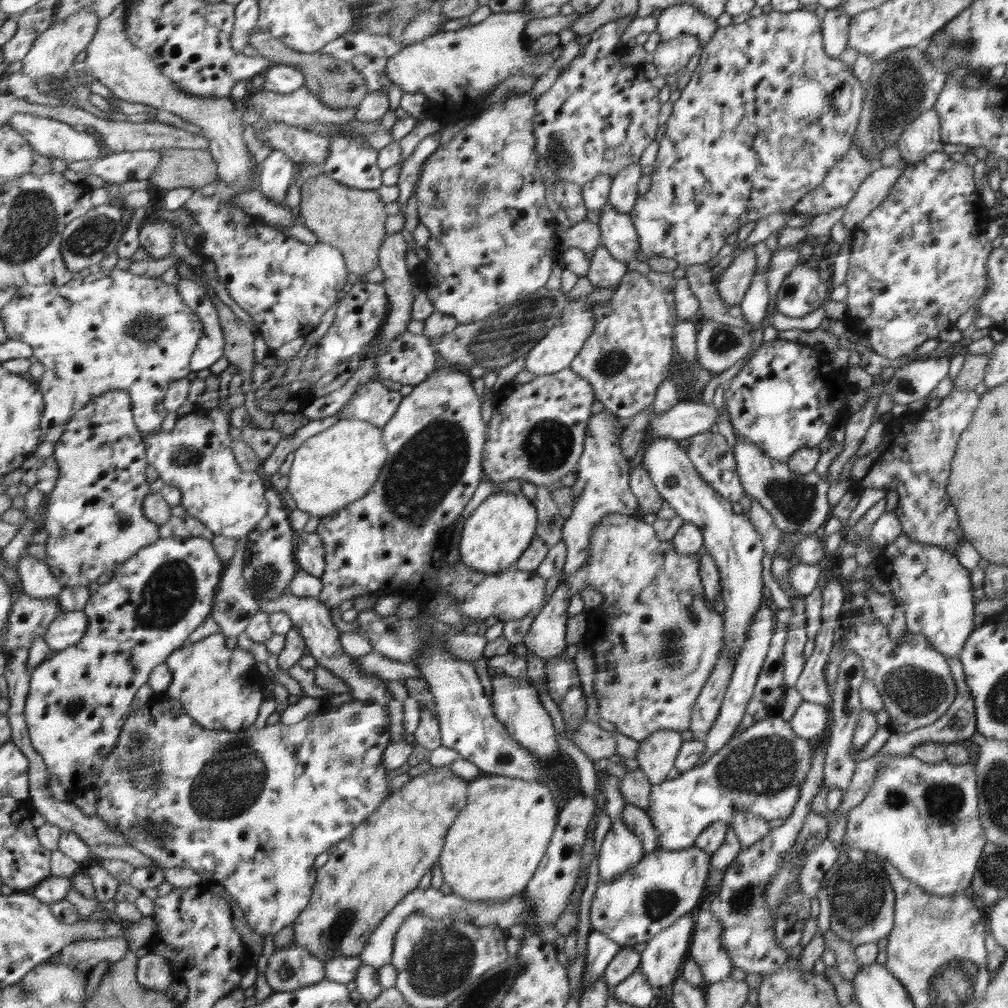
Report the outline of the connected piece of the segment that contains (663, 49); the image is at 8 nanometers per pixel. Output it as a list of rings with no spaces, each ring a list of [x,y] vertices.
[[[684,34],[677,38],[660,42],[654,54],[654,62],[658,75],[668,76],[676,74],[678,70],[686,67],[690,58],[698,52],[698,42],[696,38]]]

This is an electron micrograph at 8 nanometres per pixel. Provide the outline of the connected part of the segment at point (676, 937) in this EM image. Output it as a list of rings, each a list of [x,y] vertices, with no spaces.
[[[695,912],[685,914],[668,928],[660,930],[659,935],[652,938],[642,952],[639,969],[652,986],[655,997],[678,978],[683,962],[690,954],[695,925]]]

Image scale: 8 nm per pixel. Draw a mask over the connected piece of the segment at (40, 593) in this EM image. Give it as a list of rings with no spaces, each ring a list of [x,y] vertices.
[[[24,555],[19,566],[23,592],[43,600],[59,598],[62,586],[58,582],[58,577],[54,575],[54,569],[46,558],[40,560],[34,556]]]

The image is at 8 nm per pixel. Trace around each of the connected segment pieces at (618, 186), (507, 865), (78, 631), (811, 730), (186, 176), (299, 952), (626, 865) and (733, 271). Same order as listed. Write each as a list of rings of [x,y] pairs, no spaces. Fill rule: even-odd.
[[[632,164],[620,170],[620,173],[612,179],[607,204],[610,204],[620,214],[629,214],[640,195],[637,186],[641,176],[642,171],[639,164]]]
[[[498,775],[474,779],[472,786],[468,785],[467,794],[464,814],[456,817],[456,826],[452,826],[452,830],[448,829],[448,842],[444,842],[444,854],[440,853],[440,862],[437,862],[443,882],[452,888],[452,893],[468,900],[496,903],[508,900],[527,888],[542,858],[546,856],[552,832],[555,832],[554,826],[558,826],[558,806],[550,790],[542,783]]]
[[[62,610],[60,616],[52,622],[45,639],[54,652],[60,652],[84,640],[88,628],[90,628],[90,617],[85,610]]]
[[[804,701],[796,711],[790,723],[792,730],[795,731],[795,736],[802,739],[818,738],[822,730],[826,730],[828,726],[828,710],[816,702]]]
[[[162,148],[162,163],[153,176],[155,189],[176,190],[176,188],[192,188],[195,191],[206,188],[208,184],[218,184],[221,181],[219,163],[210,149],[192,150],[183,148]]]
[[[305,947],[282,948],[268,960],[265,979],[278,992],[292,992],[326,980],[325,963]]]
[[[613,821],[599,851],[599,878],[601,883],[612,882],[644,857],[644,842],[627,823]]]
[[[748,247],[721,272],[719,293],[726,305],[739,305],[742,302],[754,278],[756,266],[757,257],[754,247]]]

